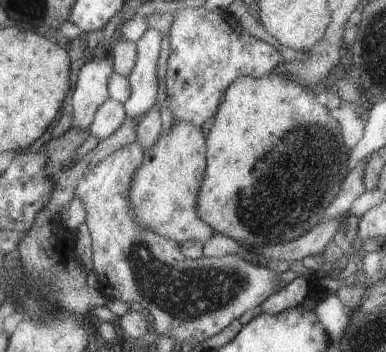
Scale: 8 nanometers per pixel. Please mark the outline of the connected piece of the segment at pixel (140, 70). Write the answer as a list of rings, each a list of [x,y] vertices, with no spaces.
[[[149,28],[135,42],[136,64],[127,78],[130,94],[128,100],[123,103],[126,118],[134,118],[140,122],[156,100],[158,92],[156,64],[160,56],[158,50],[161,39],[161,34],[157,30]]]

